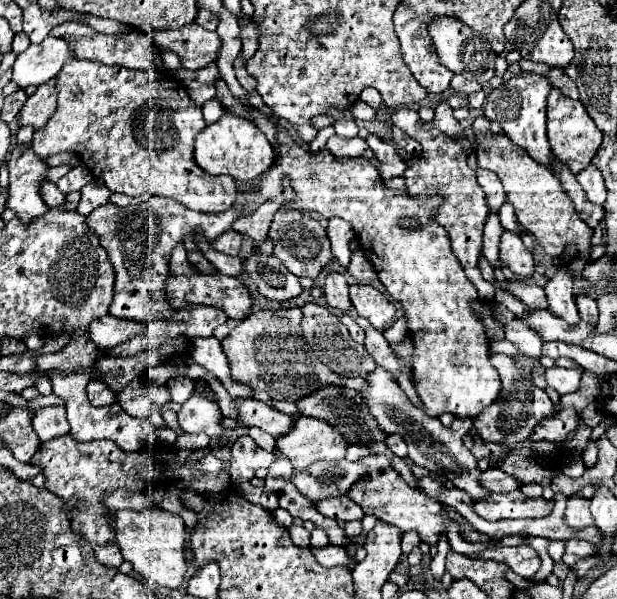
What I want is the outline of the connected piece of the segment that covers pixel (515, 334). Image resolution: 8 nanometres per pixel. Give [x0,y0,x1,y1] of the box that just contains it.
[504,318,544,358]

